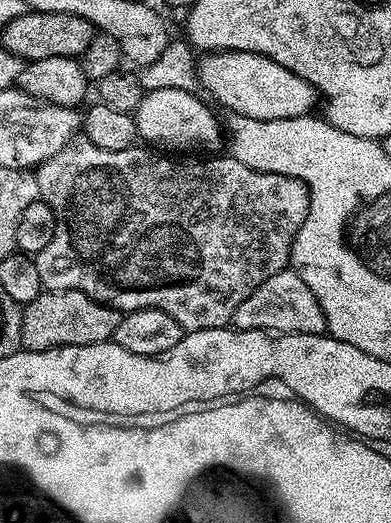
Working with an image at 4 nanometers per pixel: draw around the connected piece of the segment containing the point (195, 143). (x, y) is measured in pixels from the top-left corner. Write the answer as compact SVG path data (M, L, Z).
M150 88L144 93L137 107L132 113L137 127L137 135L146 145L157 150L164 150L169 154L185 154L181 152L197 152L193 154L213 154L223 144L223 124L217 121L217 116L196 96L196 91L188 88Z

